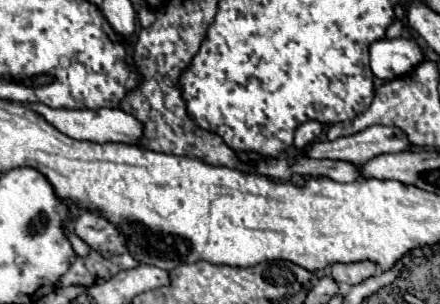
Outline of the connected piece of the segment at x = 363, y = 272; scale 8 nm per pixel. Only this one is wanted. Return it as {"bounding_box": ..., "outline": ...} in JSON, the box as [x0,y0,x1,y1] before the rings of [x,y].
{"bounding_box":[331,261,377,285],"outline":[[[359,261],[359,263],[335,263],[331,267],[331,277],[337,283],[357,285],[369,277],[377,275],[377,265],[371,261]]]}

